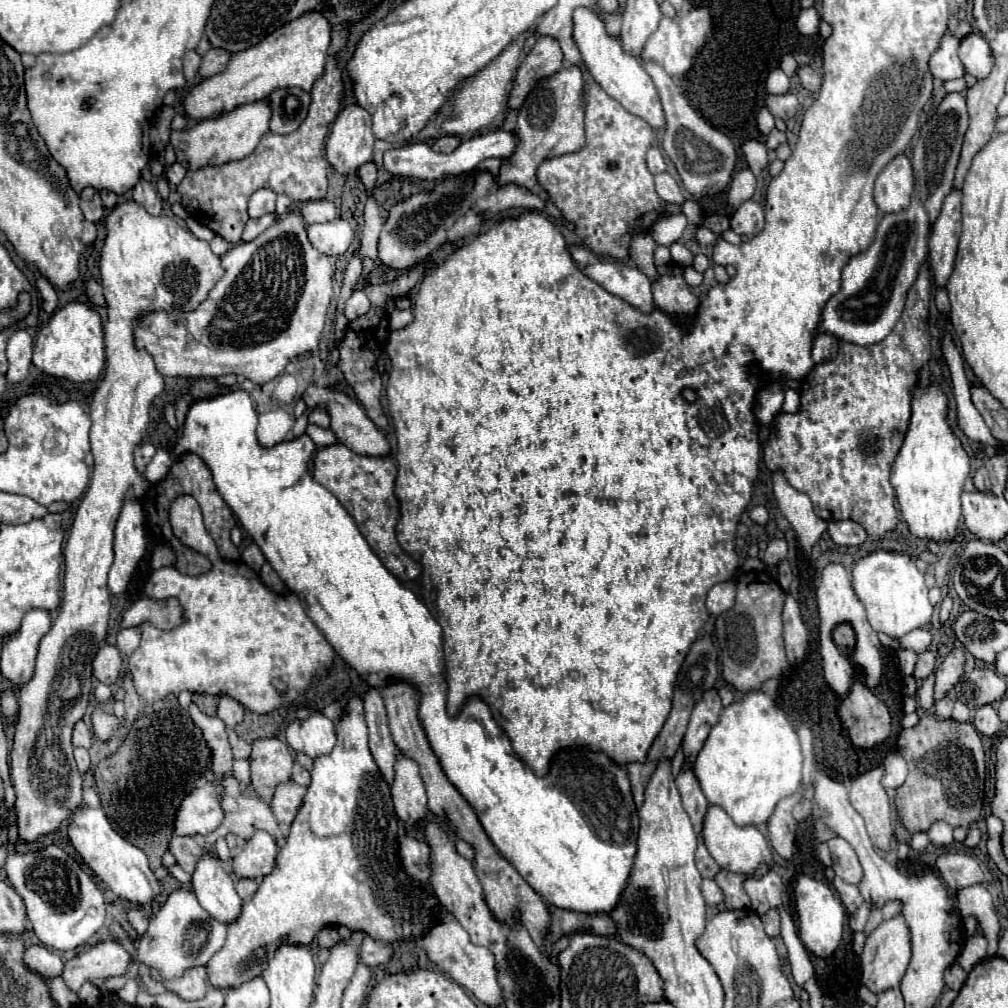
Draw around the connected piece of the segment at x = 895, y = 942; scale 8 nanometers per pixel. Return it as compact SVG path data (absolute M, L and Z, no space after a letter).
M895 915L887 921L883 921L871 935L867 937L865 949L861 953L861 973L863 973L863 983L869 987L873 993L883 993L885 989L899 987L905 969L911 959L911 935L909 927L905 923L903 915Z

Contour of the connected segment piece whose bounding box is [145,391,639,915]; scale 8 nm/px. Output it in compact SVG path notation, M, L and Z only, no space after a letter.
M229 391L217 397L197 399L187 411L181 439L169 451L162 452L162 448L158 448L147 465L147 481L157 483L166 477L173 455L183 451L197 453L211 469L219 495L237 515L251 539L261 547L261 553L281 577L285 587L301 599L307 615L321 629L337 655L341 655L371 687L383 687L389 677L417 685L421 691L419 717L427 739L439 757L445 775L471 803L499 853L549 905L587 915L613 911L621 891L625 891L625 883L629 879L629 871L633 871L633 859L637 855L639 819L627 771L603 753L593 753L589 749L565 749L557 753L547 777L535 777L533 771L513 753L509 739L503 735L489 707L481 699L469 699L457 717L449 717L445 711L447 685L439 623L433 619L429 609L383 567L379 557L359 533L353 517L333 497L333 493L313 481L309 461L316 450L315 443L307 435L301 435L273 447L263 447L255 435L257 417L253 399L245 391Z

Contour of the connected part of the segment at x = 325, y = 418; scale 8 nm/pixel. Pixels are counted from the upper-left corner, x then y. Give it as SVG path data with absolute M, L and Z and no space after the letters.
M317 407L317 409L311 411L311 415L309 415L309 423L315 423L315 425L327 429L327 427L329 427L329 415L327 415L327 411L321 409L321 407Z

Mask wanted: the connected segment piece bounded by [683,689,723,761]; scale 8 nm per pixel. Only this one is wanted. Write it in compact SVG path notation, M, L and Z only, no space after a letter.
M709 689L705 691L703 699L697 703L697 707L693 707L691 719L689 719L689 727L683 739L683 749L687 755L687 761L693 761L695 755L701 751L709 731L717 725L717 719L721 717L721 697L717 693L717 689Z

